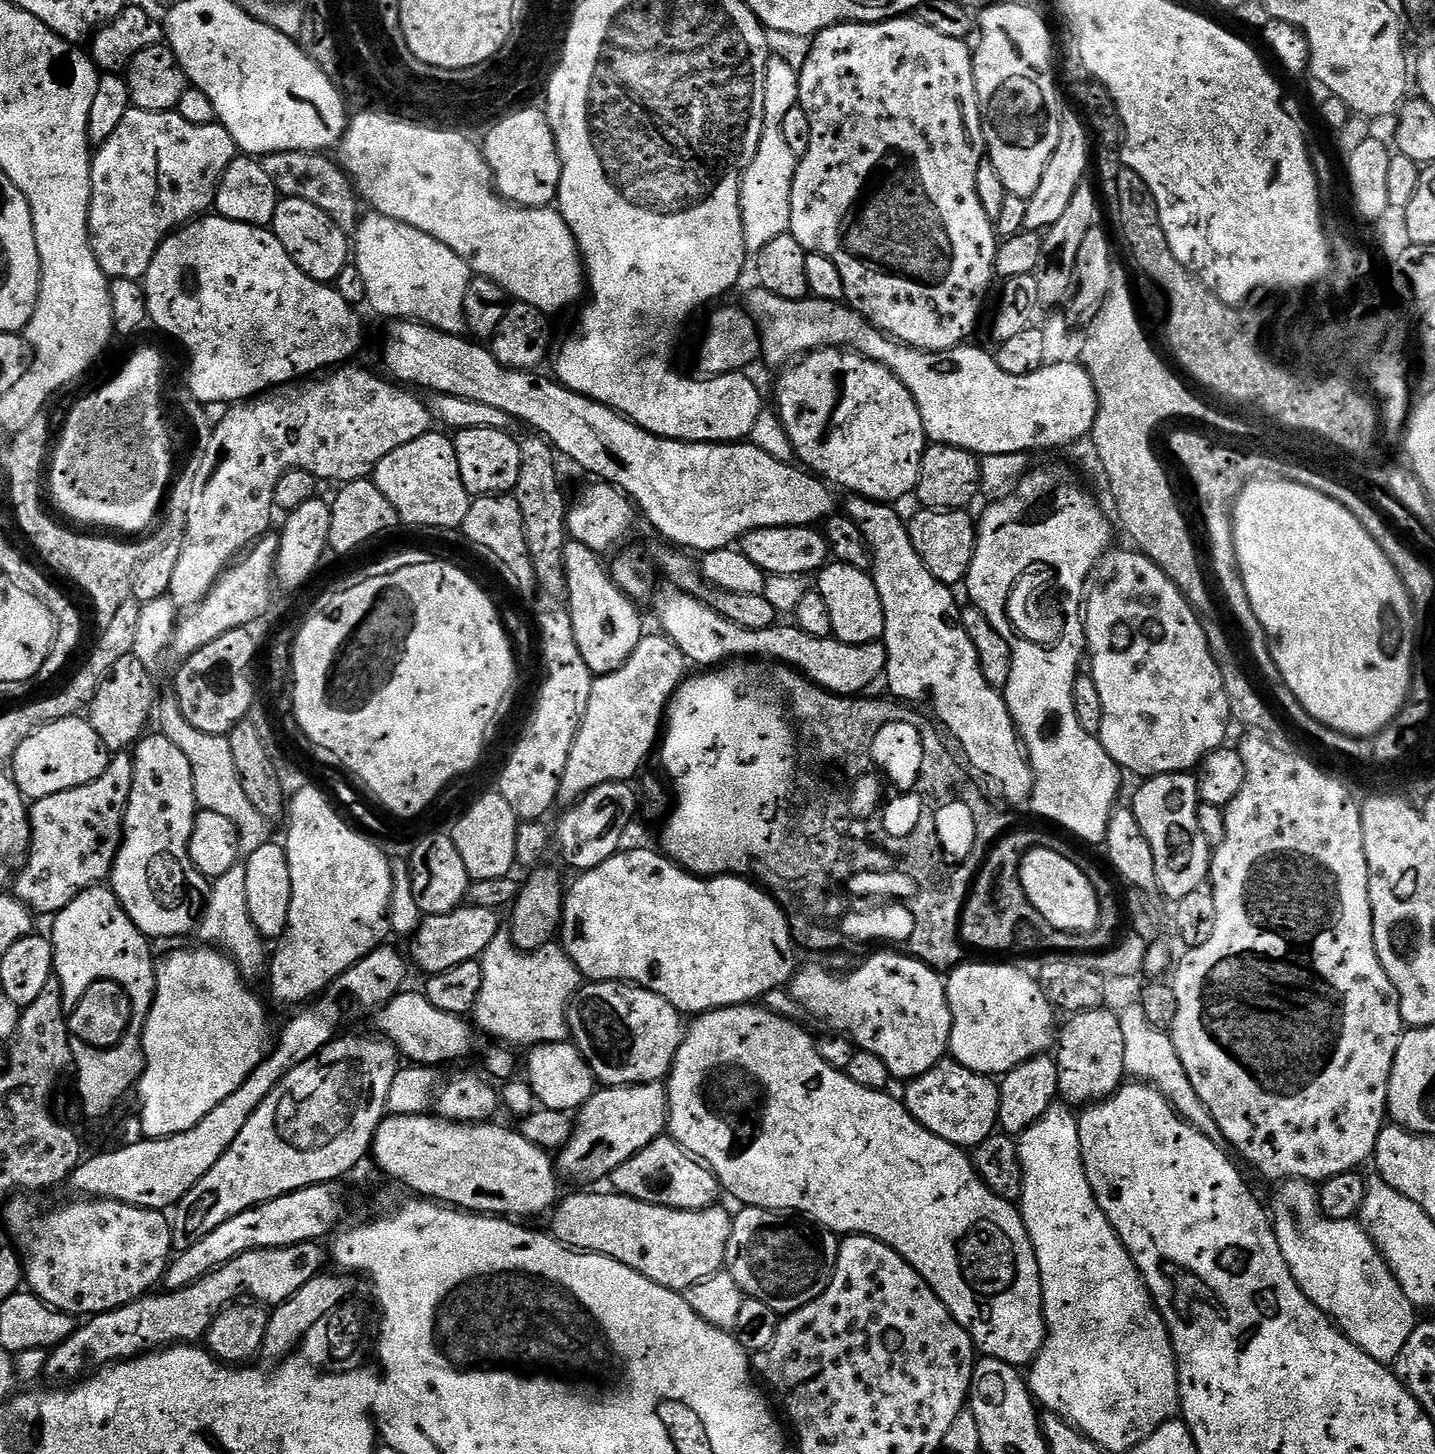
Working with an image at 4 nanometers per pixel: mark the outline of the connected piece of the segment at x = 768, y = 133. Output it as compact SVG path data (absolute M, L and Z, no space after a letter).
M782 30L768 32L768 61L764 71L764 90L770 110L764 113L764 129L756 157L740 180L740 218L744 227L744 246L749 253L761 252L774 238L787 236L790 232L790 198L794 186L794 174L798 157L792 153L782 138L782 118L786 110L797 107L800 95L797 70L808 57L809 37L786 34Z

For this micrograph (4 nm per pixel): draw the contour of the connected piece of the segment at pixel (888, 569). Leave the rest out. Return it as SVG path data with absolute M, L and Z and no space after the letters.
M855 494L847 497L849 500L843 501L843 511L848 515L852 521L858 526L858 530L862 530L862 534L866 538L868 547L872 549L872 566L870 569L870 575L874 583L878 594L882 598L882 610L884 611L884 635L882 637L882 643L884 648L888 651L888 657L886 658L886 666L884 667L884 676L886 681L888 680L888 688L893 692L891 695L900 702L912 702L908 700L929 700L932 703L932 708L936 711L934 713L935 719L948 727L948 732L954 739L960 743L960 748L964 751L964 756L981 772L984 776L989 776L994 783L1000 787L1000 792L1009 800L1012 804L1020 804L1029 799L1032 794L1032 787L1035 784L1034 774L1032 773L1032 764L1028 761L1028 753L1024 751L1024 744L1020 740L1020 734L1016 731L1016 723L1014 718L1010 714L1010 710L1006 706L1001 689L990 686L990 682L986 682L986 678L982 674L982 666L980 665L980 659L978 658L978 650L974 650L974 642L970 642L970 634L966 634L966 630L962 626L960 621L960 609L961 605L956 604L956 596L951 587L942 582L938 582L938 578L934 578L934 574L930 574L930 570L926 570L926 566L922 562L922 558L918 558L918 550L914 550L914 542L910 542L910 534L908 533L908 525L905 517L899 516L895 512L893 505L888 502L881 502L879 500L868 500L865 496L857 496Z

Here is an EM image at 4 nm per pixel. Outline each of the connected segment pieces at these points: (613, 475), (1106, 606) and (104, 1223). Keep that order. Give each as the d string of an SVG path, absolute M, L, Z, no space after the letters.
M393 319L392 324L384 332L384 364L388 367L387 375L393 381L399 382L404 386L411 386L413 389L421 390L425 388L425 393L435 394L450 394L458 398L466 398L470 402L482 402L486 406L494 406L498 410L502 410L502 414L506 414L513 421L521 420L524 424L529 424L532 430L535 430L539 435L543 436L553 449L561 457L569 456L574 463L580 468L585 468L597 481L605 484L611 484L620 489L633 505L665 536L669 545L675 546L680 550L689 550L693 548L696 554L713 552L719 548L726 548L735 545L741 536L745 536L748 532L754 530L762 530L763 528L803 528L805 526L816 526L833 515L838 508L838 500L832 497L833 489L821 477L813 474L811 471L805 470L803 467L797 466L795 463L787 460L779 460L770 454L766 454L766 450L759 448L757 444L751 442L721 442L719 444L695 444L689 440L671 440L665 436L655 436L650 434L647 428L639 428L635 422L629 420L628 417L620 415L614 408L609 408L606 404L599 404L590 396L583 396L580 392L571 392L565 388L563 384L555 379L547 380L544 376L536 376L535 371L521 370L519 368L508 368L504 364L496 361L495 356L487 347L484 348L480 344L471 344L468 340L463 340L463 335L455 332L443 332L437 328L432 328L428 324L413 322L411 320Z
M1109 550L1105 552L1092 575L1088 577L1086 588L1086 603L1083 605L1084 613L1084 634L1086 637L1086 652L1092 656L1092 668L1090 675L1098 686L1098 694L1102 697L1102 726L1098 733L1100 744L1114 758L1114 762L1119 764L1125 773L1133 772L1139 778L1150 776L1161 776L1167 772L1186 772L1195 769L1203 761L1204 757L1225 743L1228 736L1228 724L1232 720L1230 702L1226 698L1226 686L1222 682L1220 668L1216 665L1216 660L1212 657L1210 646L1206 642L1204 624L1195 608L1188 603L1188 599L1181 594L1178 586L1166 575L1150 557L1145 556L1139 550L1132 552L1116 552Z
M17 1194L3 1208L8 1232L21 1244L19 1247L26 1257L24 1279L27 1287L39 1300L71 1316L91 1318L103 1312L118 1310L131 1300L149 1295L163 1281L174 1252L172 1225L163 1211L155 1212L117 1200L76 1198L73 1204L64 1204L40 1216L40 1208L32 1200L35 1199L31 1195Z

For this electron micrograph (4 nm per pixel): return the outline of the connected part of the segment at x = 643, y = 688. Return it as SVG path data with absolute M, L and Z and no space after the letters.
M641 635L638 646L634 646L621 668L612 668L609 676L597 675L593 679L590 702L586 702L586 714L560 779L561 805L571 806L589 790L603 784L631 781L631 776L641 771L644 759L651 752L653 755L672 695L686 679L682 650L667 636L655 635Z

